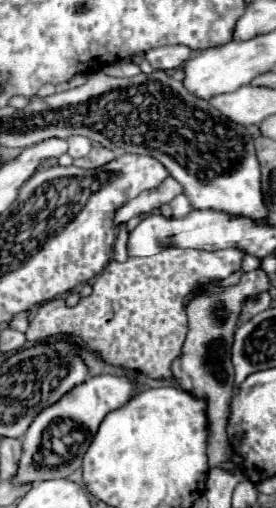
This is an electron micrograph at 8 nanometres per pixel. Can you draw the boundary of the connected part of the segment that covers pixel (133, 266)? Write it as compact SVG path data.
M168 246L150 258L130 256L122 264L112 260L104 272L96 276L92 294L82 298L78 306L68 308L64 300L42 304L26 330L26 338L34 344L58 334L80 334L86 346L96 350L98 356L114 366L136 368L152 378L170 378L170 364L180 356L186 336L184 298L188 296L188 290L196 288L204 280L226 278L240 270L242 256L244 254L236 248L204 252Z

